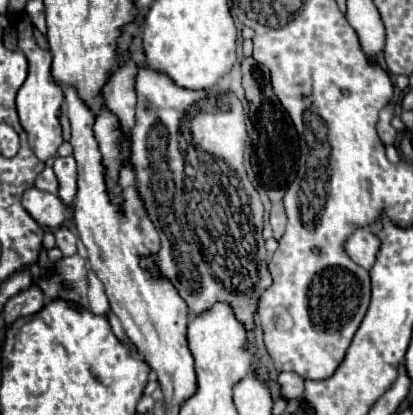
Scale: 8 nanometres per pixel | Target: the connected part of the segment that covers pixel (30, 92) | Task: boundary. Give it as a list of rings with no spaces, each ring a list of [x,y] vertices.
[[[27,22],[19,24],[19,48],[27,56],[29,76],[23,82],[23,86],[19,88],[19,92],[17,92],[17,112],[19,112],[21,126],[23,126],[23,130],[29,136],[29,144],[33,148],[35,156],[39,160],[47,162],[49,158],[57,156],[57,148],[63,144],[61,124],[59,124],[63,90],[51,78],[51,54],[35,44],[35,40],[33,40],[33,26],[27,24]]]

